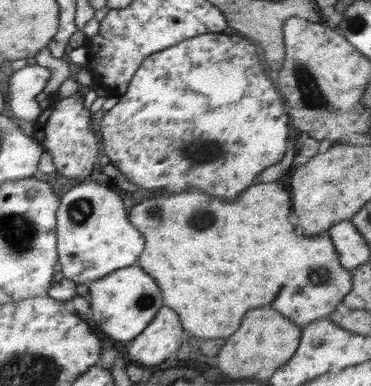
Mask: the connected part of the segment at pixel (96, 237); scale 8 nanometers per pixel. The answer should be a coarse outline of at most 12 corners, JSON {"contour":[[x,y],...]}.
{"contour":[[99,182],[58,208],[64,278],[137,264],[144,236]]}

